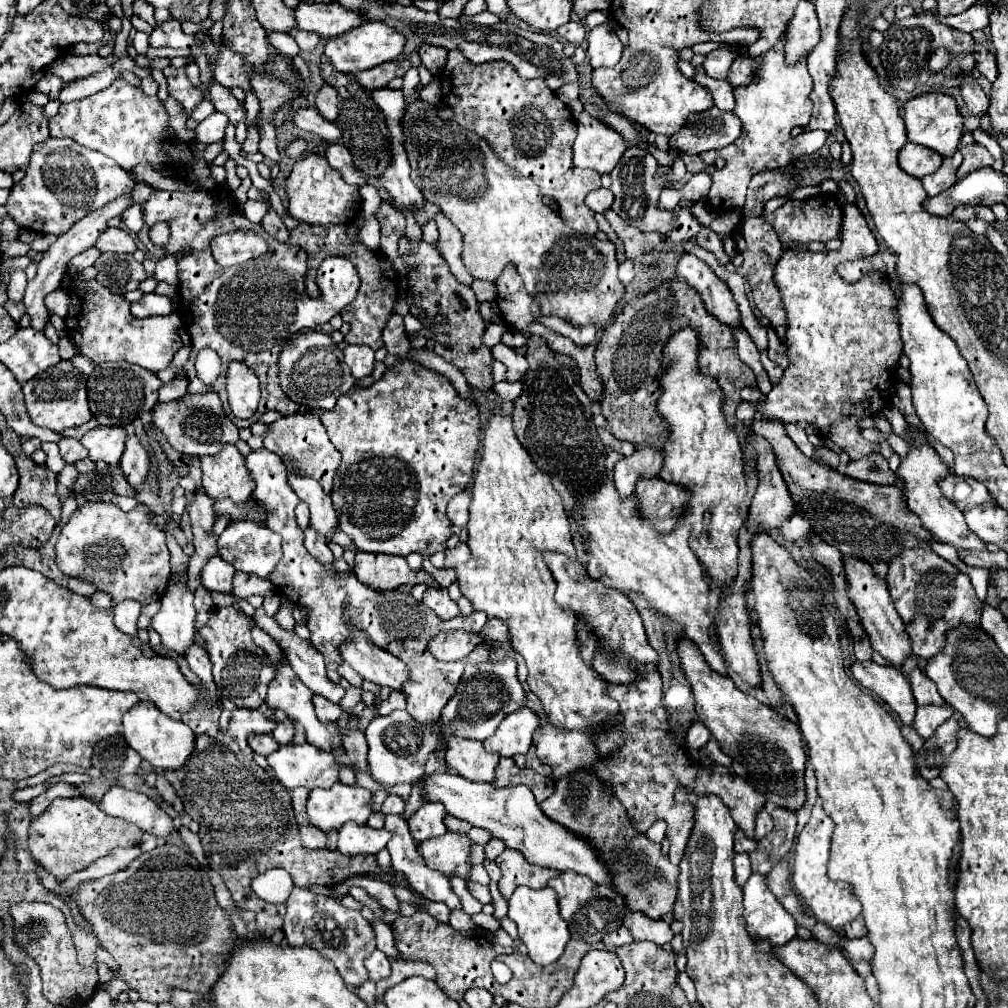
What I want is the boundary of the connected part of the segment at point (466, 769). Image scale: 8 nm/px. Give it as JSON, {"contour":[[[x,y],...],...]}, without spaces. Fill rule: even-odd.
{"contour":[[[453,738],[447,740],[447,766],[473,782],[493,782],[499,754],[489,754],[483,742]]]}

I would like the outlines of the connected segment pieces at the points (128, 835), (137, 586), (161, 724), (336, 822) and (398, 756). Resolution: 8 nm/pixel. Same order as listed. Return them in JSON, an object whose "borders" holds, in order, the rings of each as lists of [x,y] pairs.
{"borders":[[[[57,798],[37,818],[31,820],[29,828],[29,850],[49,874],[57,880],[65,880],[73,872],[85,870],[97,858],[107,856],[115,848],[131,848],[141,842],[143,830],[121,820],[107,816],[99,806],[87,798]]],[[[87,502],[63,526],[55,554],[55,562],[63,574],[93,582],[99,590],[109,592],[115,604],[127,598],[143,606],[157,602],[171,574],[165,530],[151,520],[145,504],[123,512],[113,502]]],[[[149,700],[137,702],[137,706],[133,706],[133,710],[129,710],[123,716],[123,736],[127,744],[139,752],[143,760],[151,762],[155,768],[161,768],[161,770],[177,770],[179,766],[185,764],[187,756],[195,748],[193,730],[181,720],[173,720],[161,710],[157,710],[157,706],[153,706],[153,702]]],[[[337,782],[329,790],[313,788],[307,800],[307,816],[309,822],[323,832],[337,830],[349,820],[365,824],[371,816],[369,800],[371,792],[361,786],[345,786]]],[[[395,710],[389,716],[375,716],[369,722],[365,736],[369,744],[369,774],[383,786],[415,784],[421,780],[429,752],[437,750],[439,746],[433,742],[433,726],[425,730],[425,726],[417,724],[405,710]]]]}

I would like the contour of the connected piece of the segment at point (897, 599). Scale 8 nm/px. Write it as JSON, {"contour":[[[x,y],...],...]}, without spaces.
{"contour":[[[905,550],[897,558],[893,558],[891,564],[889,564],[889,572],[887,572],[887,586],[889,586],[889,592],[891,592],[893,604],[899,612],[899,616],[905,622],[905,630],[911,638],[911,646],[913,646],[915,656],[921,656],[925,660],[935,656],[943,648],[945,632],[949,628],[955,628],[961,622],[979,624],[983,604],[977,598],[969,576],[965,572],[961,572],[957,566],[953,566],[951,562],[947,562],[941,556],[937,556],[935,552],[931,552],[931,550]]]}

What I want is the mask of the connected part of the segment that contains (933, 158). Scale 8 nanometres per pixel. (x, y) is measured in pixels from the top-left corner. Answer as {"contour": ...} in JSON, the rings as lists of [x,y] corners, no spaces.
{"contour":[[[907,142],[899,152],[901,168],[915,178],[933,174],[941,166],[941,162],[943,162],[943,158],[937,152],[925,148],[925,146],[911,144],[911,142]]]}

